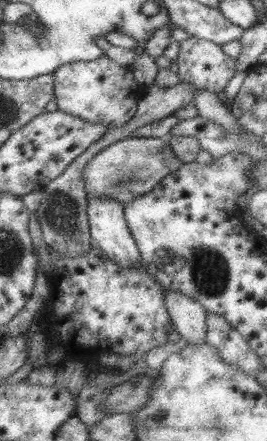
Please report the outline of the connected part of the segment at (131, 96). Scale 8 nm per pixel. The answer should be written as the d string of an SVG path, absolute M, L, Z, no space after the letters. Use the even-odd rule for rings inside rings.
M102 53L88 62L64 63L48 77L52 80L57 110L89 123L104 123L115 128L136 112L136 103L145 92L145 87L133 78L131 66L121 66Z

